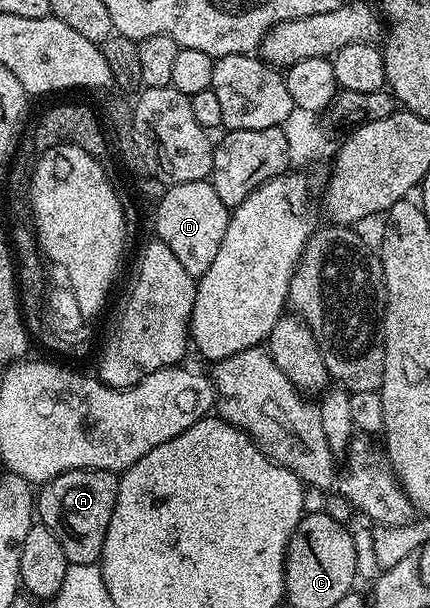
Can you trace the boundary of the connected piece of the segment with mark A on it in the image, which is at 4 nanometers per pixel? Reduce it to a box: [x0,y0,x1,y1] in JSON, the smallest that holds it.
[35,470,119,566]

